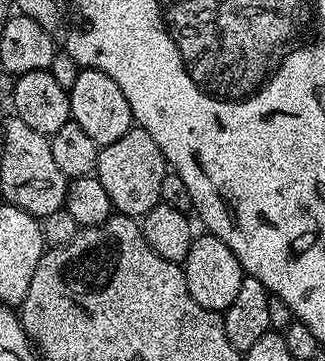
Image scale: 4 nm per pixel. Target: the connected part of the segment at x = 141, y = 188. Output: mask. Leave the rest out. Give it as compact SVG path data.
M133 125L118 137L118 141L100 148L94 174L98 181L102 181L102 189L106 189L113 208L119 214L143 217L154 209L154 205L161 203L162 179L169 171L168 162L154 137Z

